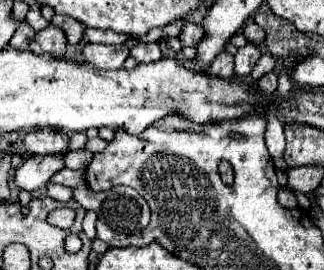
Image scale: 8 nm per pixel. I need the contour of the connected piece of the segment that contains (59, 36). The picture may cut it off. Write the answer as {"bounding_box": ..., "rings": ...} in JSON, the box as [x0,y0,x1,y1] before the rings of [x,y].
{"bounding_box":[30,26,66,58],"rings":[[[48,26],[40,32],[34,34],[32,42],[30,42],[30,50],[36,52],[36,54],[42,54],[42,52],[50,52],[54,54],[56,58],[62,58],[64,52],[66,52],[66,36],[64,32],[58,28],[58,26]]]}

